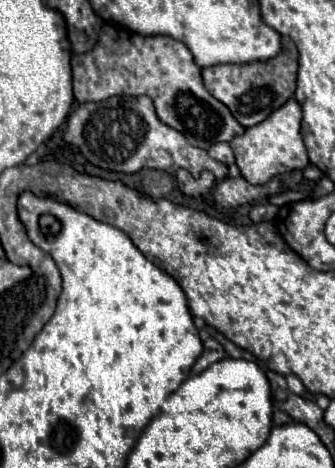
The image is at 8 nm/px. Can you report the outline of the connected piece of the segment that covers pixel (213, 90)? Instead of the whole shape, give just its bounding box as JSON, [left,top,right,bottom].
[202,36,298,126]

